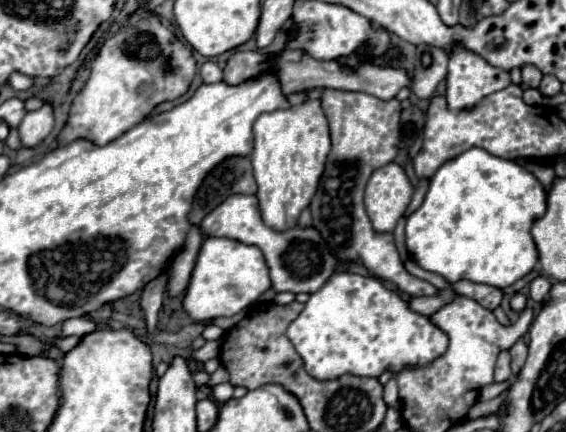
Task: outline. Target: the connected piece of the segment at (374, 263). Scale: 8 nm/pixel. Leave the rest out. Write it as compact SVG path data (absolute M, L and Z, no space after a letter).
M323 89L321 103L329 119L333 147L327 157L323 177L319 181L319 189L309 205L313 215L313 225L323 233L325 241L329 241L331 253L335 253L335 257L365 265L377 277L395 283L399 291L405 295L411 297L435 295L437 289L431 283L421 281L405 271L395 247L393 233L375 233L363 205L363 193L373 171L391 163L397 155L401 101L399 99L383 101L369 93Z

